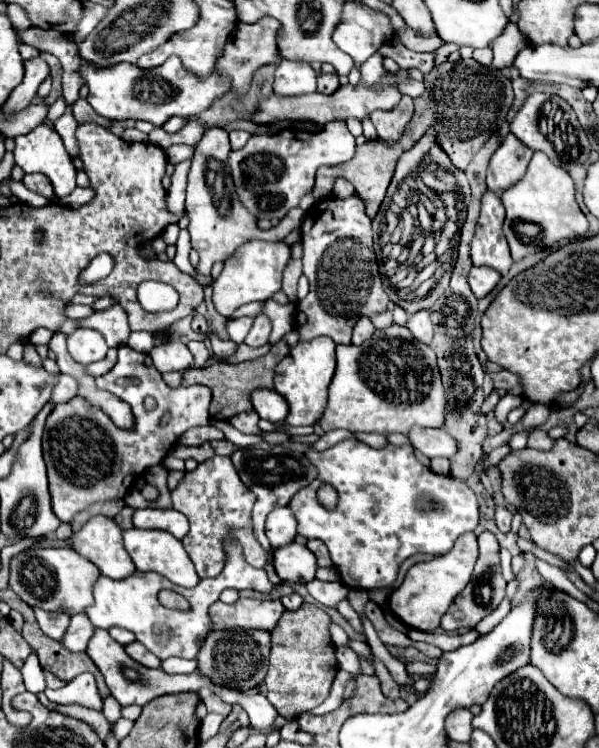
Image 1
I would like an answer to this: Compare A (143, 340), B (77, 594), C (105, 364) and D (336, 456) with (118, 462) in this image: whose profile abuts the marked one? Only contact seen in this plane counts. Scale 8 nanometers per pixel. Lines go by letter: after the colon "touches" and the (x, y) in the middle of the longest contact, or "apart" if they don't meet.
A: touches (136, 349)
B: apart
C: touches (112, 367)
D: apart

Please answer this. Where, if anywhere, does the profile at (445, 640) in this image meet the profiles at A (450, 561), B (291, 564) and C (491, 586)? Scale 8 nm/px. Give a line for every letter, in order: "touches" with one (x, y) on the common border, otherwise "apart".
A: touches (424, 630)
B: apart
C: touches (448, 631)

